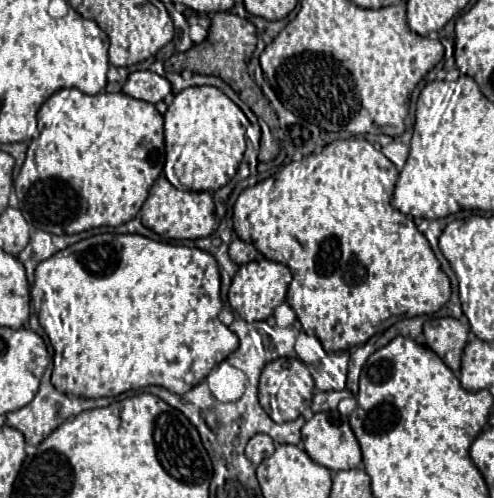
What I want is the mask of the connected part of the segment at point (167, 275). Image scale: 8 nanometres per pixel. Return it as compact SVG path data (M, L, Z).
M97 234L97 236L77 242L73 246L67 246L65 250L43 260L35 268L35 284L31 288L31 298L33 298L33 306L37 310L37 316L39 316L39 324L47 332L54 350L55 368L53 368L53 376L51 376L53 386L63 394L75 394L81 398L119 396L127 390L137 390L143 386L163 386L175 394L189 392L195 384L203 382L203 378L239 346L239 338L219 320L219 312L223 309L220 289L221 279L217 260L209 252L199 250L199 248L155 242L155 240L139 236L139 234Z

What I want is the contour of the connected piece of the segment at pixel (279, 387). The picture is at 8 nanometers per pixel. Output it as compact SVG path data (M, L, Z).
M277 358L277 360L269 362L261 372L259 404L271 416L273 422L283 424L283 422L295 420L311 406L313 390L315 390L313 378L309 374L309 368L303 362L299 362L297 358Z

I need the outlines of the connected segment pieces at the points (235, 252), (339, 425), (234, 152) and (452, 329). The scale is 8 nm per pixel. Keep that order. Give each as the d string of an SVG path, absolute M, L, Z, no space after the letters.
M233 238L231 246L229 246L229 256L231 256L231 260L233 260L235 264L239 264L239 266L241 266L241 264L247 264L247 262L251 262L251 260L261 258L259 252L257 252L251 244L247 244L247 242L239 240L239 238Z
M337 410L333 412L317 412L313 414L311 420L305 422L303 430L303 444L305 444L305 452L311 456L311 460L315 460L317 464L337 472L337 470L351 470L357 468L361 464L361 448L359 442L349 426L347 416L339 414Z
M195 86L179 92L169 104L164 114L165 164L164 176L178 190L209 190L215 192L223 188L237 172L239 162L245 152L245 128L241 124L241 108L233 104L219 88L215 86Z
M431 318L423 324L427 346L459 376L461 354L469 342L469 326L457 318Z

